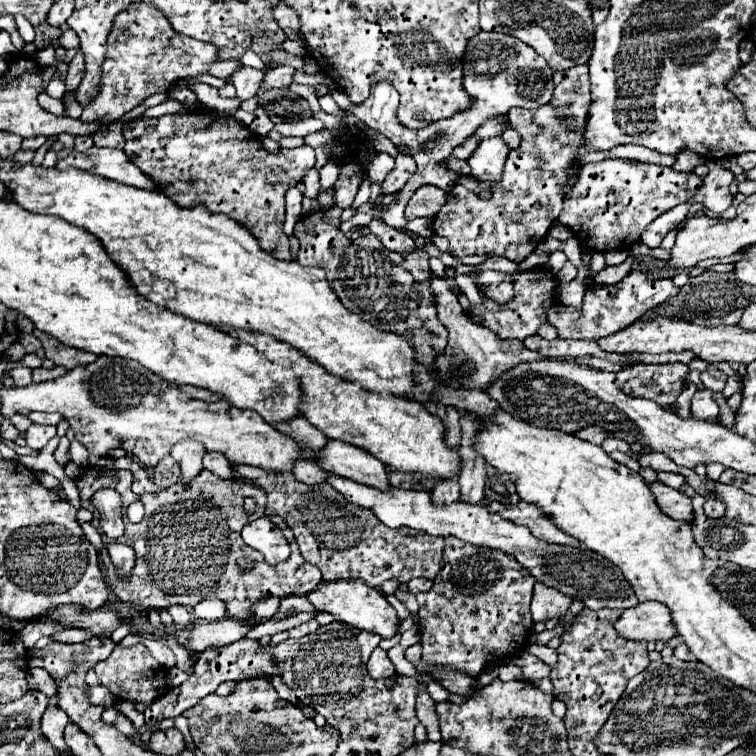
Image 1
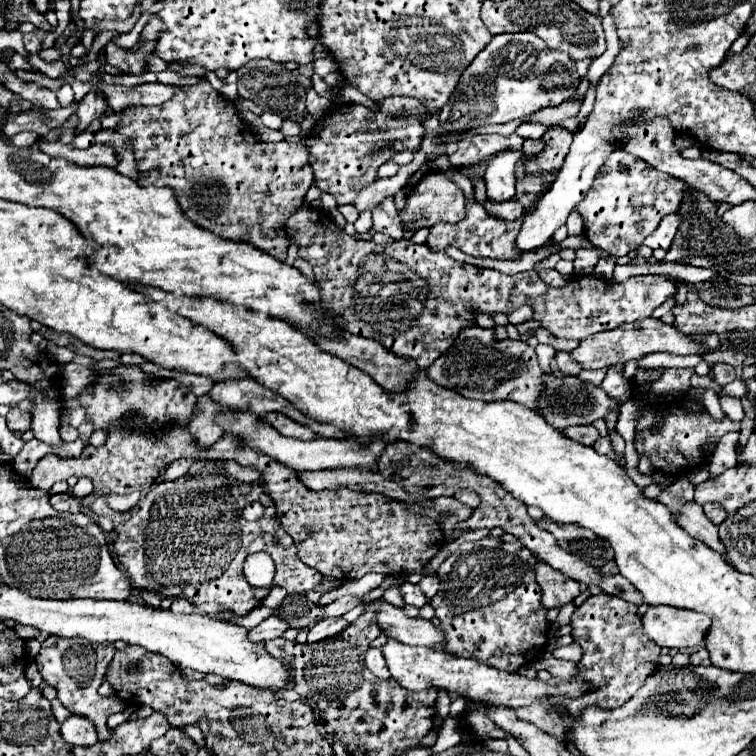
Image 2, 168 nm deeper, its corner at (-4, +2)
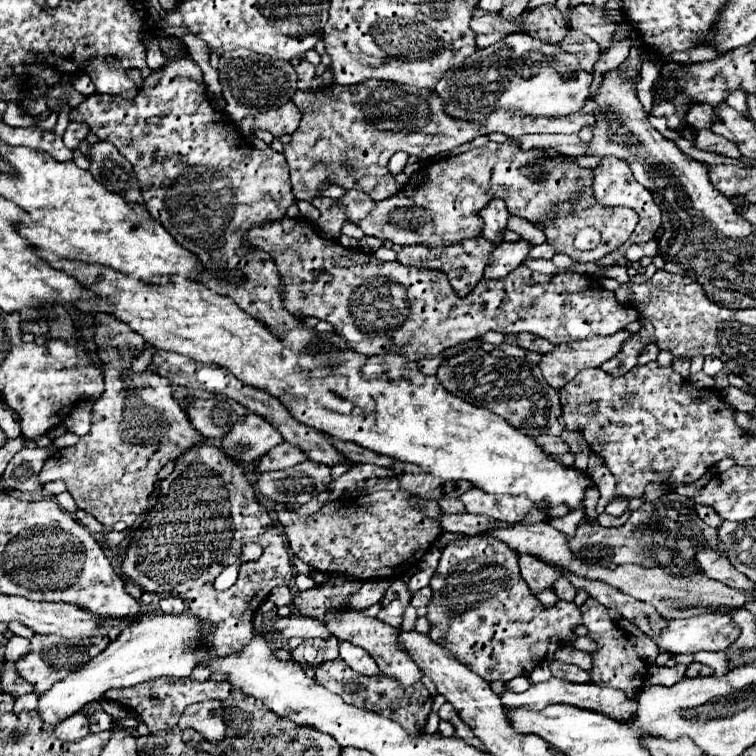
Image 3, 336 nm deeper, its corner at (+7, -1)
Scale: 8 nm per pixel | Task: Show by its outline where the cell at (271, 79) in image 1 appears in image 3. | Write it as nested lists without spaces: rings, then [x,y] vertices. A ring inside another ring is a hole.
[[[303,59],[297,66],[296,73],[298,75],[297,88],[302,91],[311,90],[311,82],[315,77],[315,66]]]

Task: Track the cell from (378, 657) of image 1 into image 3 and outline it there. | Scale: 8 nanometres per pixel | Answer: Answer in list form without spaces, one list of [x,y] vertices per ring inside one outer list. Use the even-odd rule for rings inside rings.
[[[341,643],[341,659],[361,675],[375,675],[379,671],[375,659],[367,651],[361,651],[361,647],[353,647],[351,643]]]

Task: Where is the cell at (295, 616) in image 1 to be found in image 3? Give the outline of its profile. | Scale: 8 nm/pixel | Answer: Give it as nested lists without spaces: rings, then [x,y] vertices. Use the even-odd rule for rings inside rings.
[[[391,579],[365,581],[361,591],[357,595],[353,595],[353,599],[349,603],[353,603],[353,607],[357,607],[357,609],[367,609],[367,607],[371,607],[383,599],[389,585],[391,585]]]

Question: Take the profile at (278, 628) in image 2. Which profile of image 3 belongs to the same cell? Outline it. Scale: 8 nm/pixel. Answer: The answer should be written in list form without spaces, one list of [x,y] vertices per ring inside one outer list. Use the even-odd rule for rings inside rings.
[[[293,615],[293,617],[283,617],[283,619],[277,619],[273,621],[273,629],[283,635],[283,637],[301,637],[301,639],[325,639],[327,637],[333,637],[331,631],[317,619],[305,619],[305,617],[299,617],[299,615]]]

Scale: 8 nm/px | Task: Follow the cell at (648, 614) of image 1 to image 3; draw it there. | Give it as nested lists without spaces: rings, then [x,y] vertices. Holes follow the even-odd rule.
[[[725,613],[697,615],[689,619],[671,619],[655,643],[669,653],[725,651],[741,629]]]

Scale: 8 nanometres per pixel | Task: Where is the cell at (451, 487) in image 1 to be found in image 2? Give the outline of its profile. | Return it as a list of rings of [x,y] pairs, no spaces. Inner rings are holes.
[[[464,490],[464,492],[456,492],[456,494],[454,494],[454,498],[456,498],[456,500],[460,500],[462,504],[470,506],[470,508],[476,508],[476,506],[478,506],[478,502],[480,502],[480,498],[476,496],[476,492],[472,492],[472,490]]]

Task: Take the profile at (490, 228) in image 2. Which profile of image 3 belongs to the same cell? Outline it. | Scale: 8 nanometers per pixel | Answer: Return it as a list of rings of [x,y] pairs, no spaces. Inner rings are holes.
[[[483,237],[477,239],[467,239],[465,243],[459,243],[457,247],[437,247],[437,249],[427,249],[427,247],[403,247],[397,253],[397,261],[401,265],[407,267],[419,267],[419,269],[433,269],[433,271],[441,271],[449,277],[449,283],[453,287],[453,291],[459,297],[465,297],[473,291],[473,287],[481,281],[483,277],[483,269],[485,263],[489,261],[489,255],[493,253],[495,245],[489,243]]]

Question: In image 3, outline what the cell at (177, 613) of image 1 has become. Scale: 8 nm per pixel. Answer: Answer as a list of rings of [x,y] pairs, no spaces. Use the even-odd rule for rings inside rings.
[[[169,595],[169,597],[163,597],[159,601],[159,609],[167,615],[181,615],[185,613],[185,605],[183,605],[183,599],[177,597],[177,595]]]

